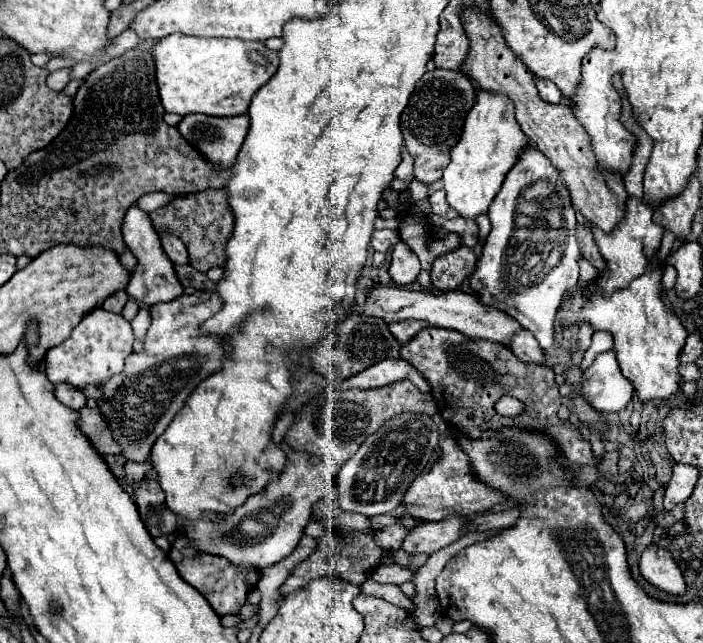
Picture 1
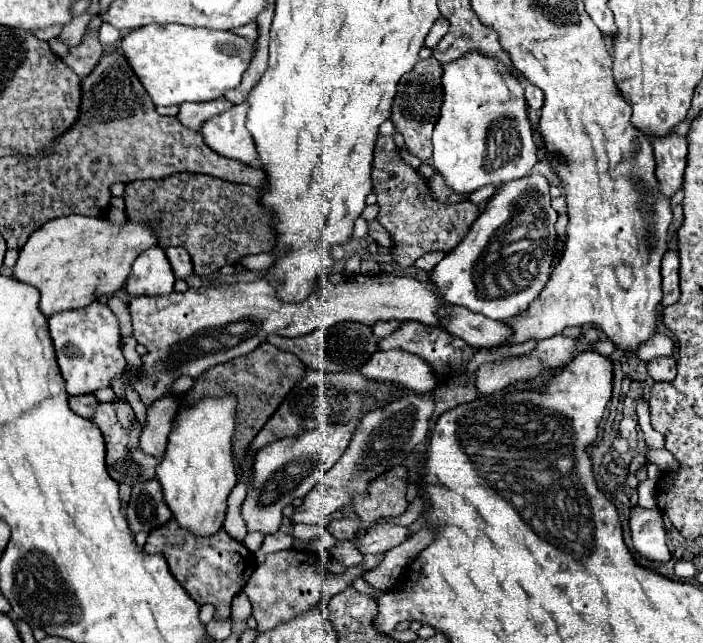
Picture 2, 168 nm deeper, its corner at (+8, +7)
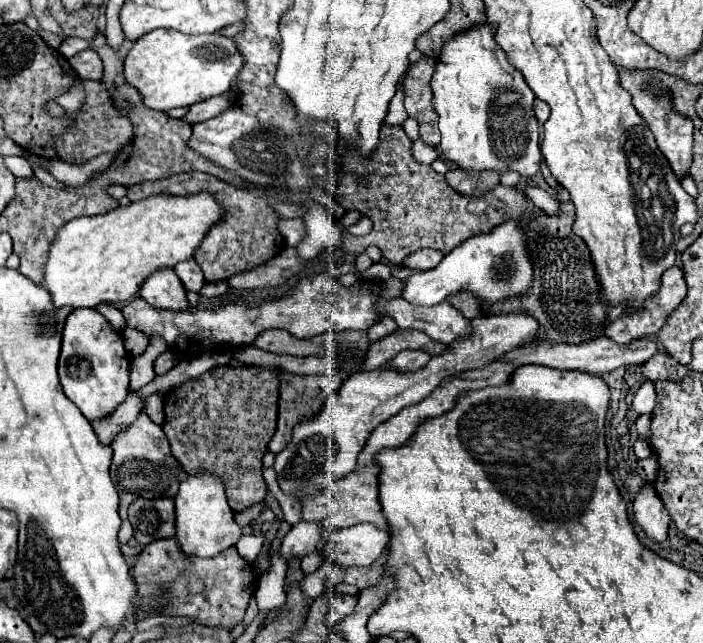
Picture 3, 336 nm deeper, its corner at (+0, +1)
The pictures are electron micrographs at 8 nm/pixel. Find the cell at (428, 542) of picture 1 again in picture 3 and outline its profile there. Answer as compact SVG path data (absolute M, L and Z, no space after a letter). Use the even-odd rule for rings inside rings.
M356 524L346 530L334 530L322 554L334 566L370 566L386 550L390 534L372 524Z

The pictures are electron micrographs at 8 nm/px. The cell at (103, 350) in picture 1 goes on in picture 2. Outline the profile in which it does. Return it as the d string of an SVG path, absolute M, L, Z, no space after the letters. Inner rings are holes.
M96 300L84 308L56 314L48 320L48 324L56 346L58 366L66 378L66 392L70 396L92 394L100 388L108 388L110 380L124 372L126 358L120 348L120 324L106 304Z

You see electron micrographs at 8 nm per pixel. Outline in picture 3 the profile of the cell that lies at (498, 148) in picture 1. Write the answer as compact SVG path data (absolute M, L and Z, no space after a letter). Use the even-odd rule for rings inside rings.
M484 22L444 42L432 76L434 110L442 132L440 150L466 170L496 170L504 174L510 168L524 178L532 178L540 170L542 160L538 122L532 110L536 96L522 72L496 46L494 30L490 22Z

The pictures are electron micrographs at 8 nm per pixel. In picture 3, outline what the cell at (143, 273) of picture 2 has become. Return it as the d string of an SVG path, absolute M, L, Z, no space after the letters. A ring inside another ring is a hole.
M173 269L160 270L159 279L149 280L149 285L142 286L140 296L150 302L154 308L164 310L188 310L186 290ZM156 282L158 285L156 286Z

